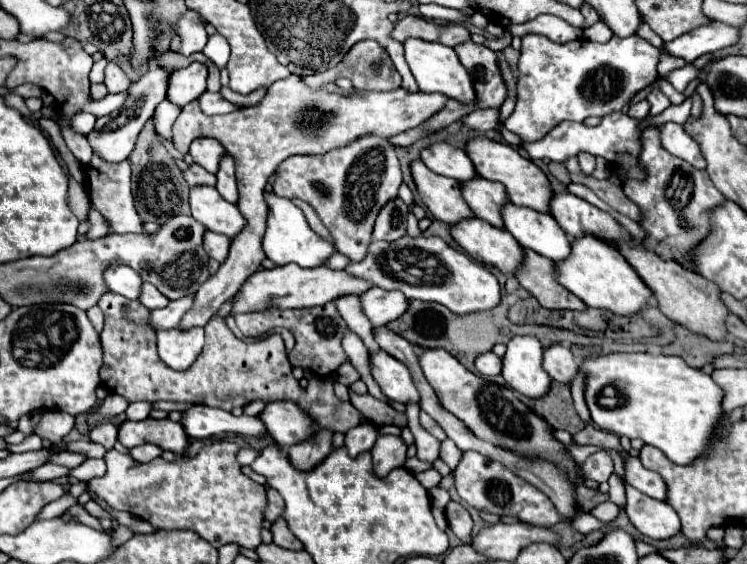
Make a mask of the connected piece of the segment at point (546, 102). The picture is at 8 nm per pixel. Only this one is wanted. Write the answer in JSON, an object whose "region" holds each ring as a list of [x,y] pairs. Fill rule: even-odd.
{"region":[[[540,34],[522,36],[522,56],[518,62],[518,102],[514,112],[502,122],[518,134],[522,144],[542,140],[564,120],[582,122],[588,116],[606,116],[622,110],[634,94],[654,82],[660,50],[640,36],[618,38],[598,44],[578,38],[556,44]]]}

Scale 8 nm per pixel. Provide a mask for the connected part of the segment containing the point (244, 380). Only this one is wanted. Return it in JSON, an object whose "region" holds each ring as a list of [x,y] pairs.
{"region":[[[106,292],[98,306],[102,308],[104,312],[104,330],[100,334],[100,340],[102,340],[102,354],[104,354],[104,366],[100,370],[100,378],[102,378],[102,384],[112,392],[112,394],[120,394],[124,398],[128,398],[130,402],[158,402],[158,400],[174,400],[174,402],[190,402],[190,404],[206,404],[206,406],[212,406],[212,408],[222,408],[222,410],[232,410],[234,406],[246,406],[254,400],[268,400],[268,402],[274,402],[274,400],[292,400],[296,402],[302,410],[306,410],[312,420],[316,420],[316,424],[320,424],[322,428],[328,428],[332,432],[342,432],[346,434],[350,428],[366,422],[366,418],[350,404],[350,402],[342,402],[336,398],[334,390],[332,390],[332,380],[330,378],[310,378],[310,384],[306,390],[302,390],[298,386],[298,380],[292,376],[292,366],[286,358],[286,348],[284,348],[284,342],[278,334],[274,336],[268,336],[264,340],[258,340],[258,342],[242,342],[238,340],[226,326],[224,318],[220,316],[214,316],[208,324],[206,324],[206,346],[202,350],[202,354],[198,356],[198,360],[190,366],[190,370],[186,372],[176,372],[176,370],[170,370],[160,358],[158,358],[158,352],[156,352],[156,334],[150,330],[150,328],[144,328],[144,322],[146,318],[150,316],[150,310],[144,308],[140,302],[136,300],[128,300],[128,298],[122,298],[120,294],[114,294],[114,292]]]}

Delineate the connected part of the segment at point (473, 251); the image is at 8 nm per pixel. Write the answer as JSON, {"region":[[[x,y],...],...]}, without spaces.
{"region":[[[466,218],[464,222],[452,224],[450,234],[454,242],[474,260],[486,266],[494,266],[504,274],[514,274],[522,262],[522,248],[514,236],[478,218]]]}

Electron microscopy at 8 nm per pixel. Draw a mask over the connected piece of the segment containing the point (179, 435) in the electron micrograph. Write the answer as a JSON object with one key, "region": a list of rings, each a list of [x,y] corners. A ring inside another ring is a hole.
{"region":[[[146,418],[140,422],[126,420],[118,430],[118,440],[126,448],[150,442],[178,454],[184,454],[188,448],[188,436],[182,424],[172,420],[154,420],[154,418]]]}

